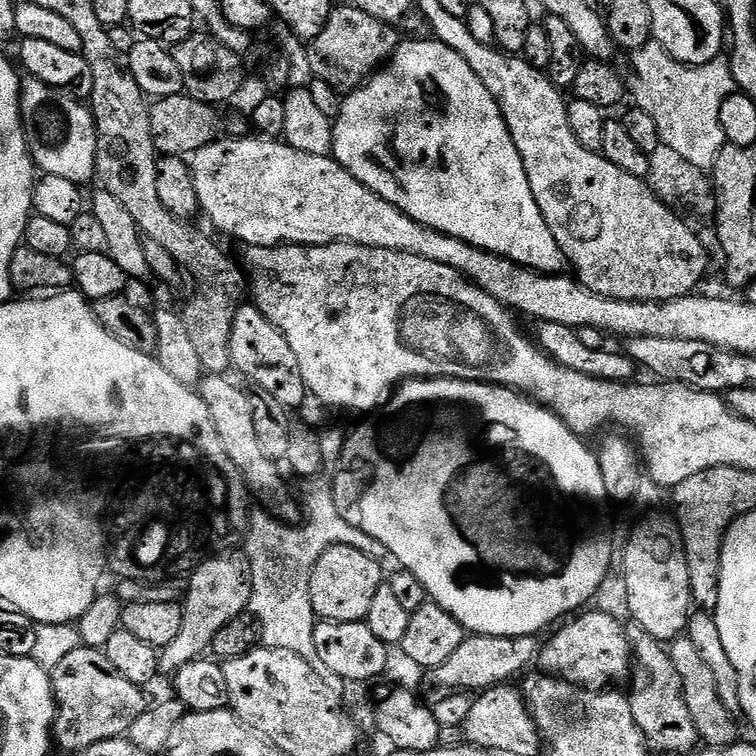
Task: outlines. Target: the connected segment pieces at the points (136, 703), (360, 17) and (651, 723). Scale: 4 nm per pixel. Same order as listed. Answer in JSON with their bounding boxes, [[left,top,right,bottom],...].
[[50,646,145,754],[307,7,402,94],[628,626,701,752]]

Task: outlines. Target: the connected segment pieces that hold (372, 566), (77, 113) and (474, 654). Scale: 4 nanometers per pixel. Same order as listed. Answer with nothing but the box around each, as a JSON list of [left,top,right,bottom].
[[310,544,386,622],[20,75,98,186],[427,635,540,694]]

